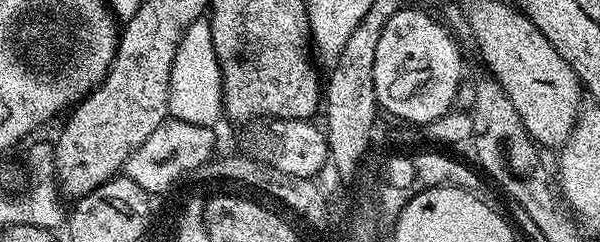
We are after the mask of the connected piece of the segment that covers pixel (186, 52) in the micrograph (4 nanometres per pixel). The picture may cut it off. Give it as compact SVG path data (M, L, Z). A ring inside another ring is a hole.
M199 19L190 24L176 47L176 59L172 63L170 76L169 116L184 123L211 127L217 126L218 120L223 120L222 68L218 65L212 43L209 20Z

